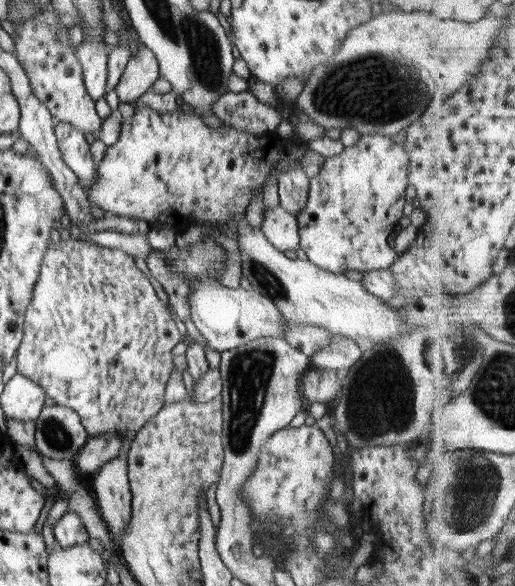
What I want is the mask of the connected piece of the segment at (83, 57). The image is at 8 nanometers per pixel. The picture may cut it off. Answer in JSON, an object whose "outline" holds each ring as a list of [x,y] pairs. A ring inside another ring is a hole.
{"outline":[[[87,39],[77,47],[77,58],[83,68],[83,82],[87,94],[96,101],[105,96],[107,86],[107,63],[109,62],[109,49],[104,42]]]}

